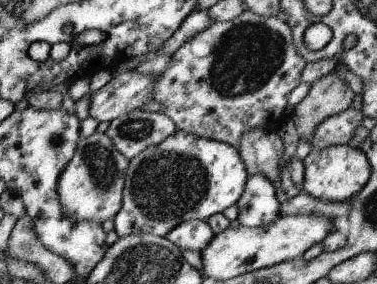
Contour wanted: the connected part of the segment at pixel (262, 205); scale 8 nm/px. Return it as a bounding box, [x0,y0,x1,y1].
[235,174,281,228]

